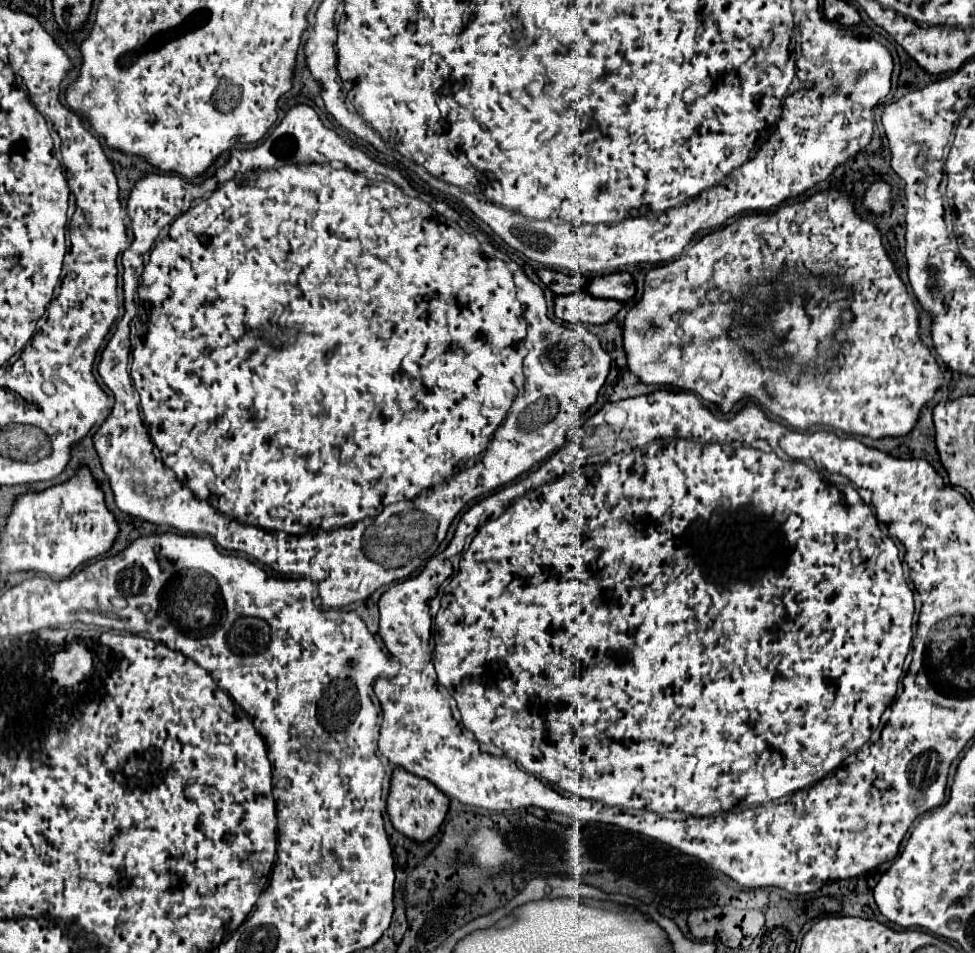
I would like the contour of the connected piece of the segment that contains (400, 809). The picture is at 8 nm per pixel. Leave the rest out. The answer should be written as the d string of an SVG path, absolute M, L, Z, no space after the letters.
M393 770L393 780L391 780L391 794L387 798L387 814L391 818L393 828L419 842L425 844L429 842L437 832L439 826L447 814L449 808L449 798L445 798L445 794L441 794L431 782L425 782L413 774L405 774L405 770Z

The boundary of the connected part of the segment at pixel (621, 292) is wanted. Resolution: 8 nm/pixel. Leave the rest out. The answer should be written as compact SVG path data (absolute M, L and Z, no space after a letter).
M615 272L615 274L593 278L589 282L589 294L593 294L595 298L611 298L611 300L627 302L635 298L637 288L631 274Z

